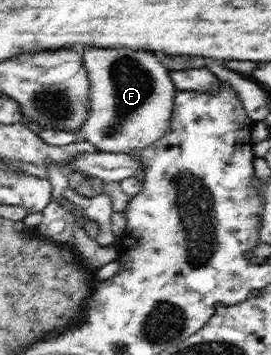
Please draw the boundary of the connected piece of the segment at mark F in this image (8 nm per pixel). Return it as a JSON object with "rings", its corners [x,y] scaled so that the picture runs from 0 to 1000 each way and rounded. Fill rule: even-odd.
{"rings":[[[321,127],[306,149],[310,189],[332,228],[332,290],[343,315],[332,318],[303,369],[310,392],[351,408],[365,425],[395,431],[465,431],[491,414],[520,417],[572,397],[616,363],[616,335],[631,330],[631,279],[649,245],[624,200],[557,144],[476,138],[476,132],[351,132]]]}

